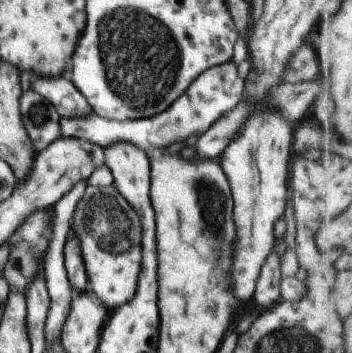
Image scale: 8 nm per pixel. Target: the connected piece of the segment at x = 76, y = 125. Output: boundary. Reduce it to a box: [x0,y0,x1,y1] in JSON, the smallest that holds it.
[61,61,244,154]

